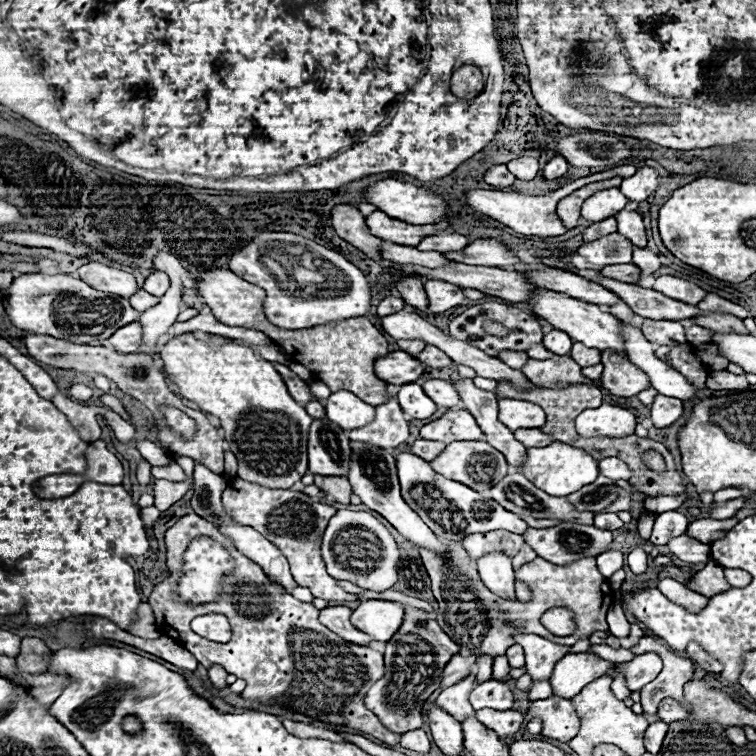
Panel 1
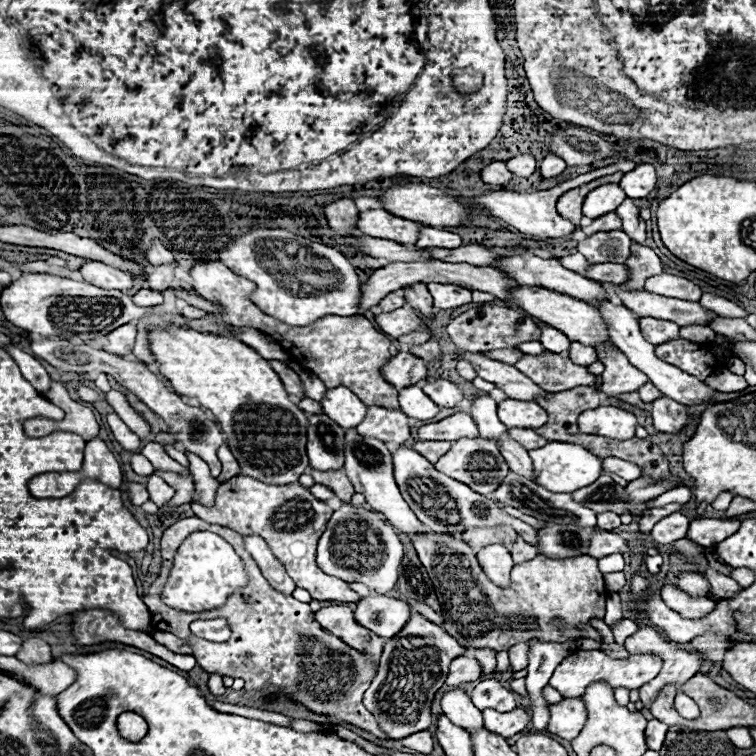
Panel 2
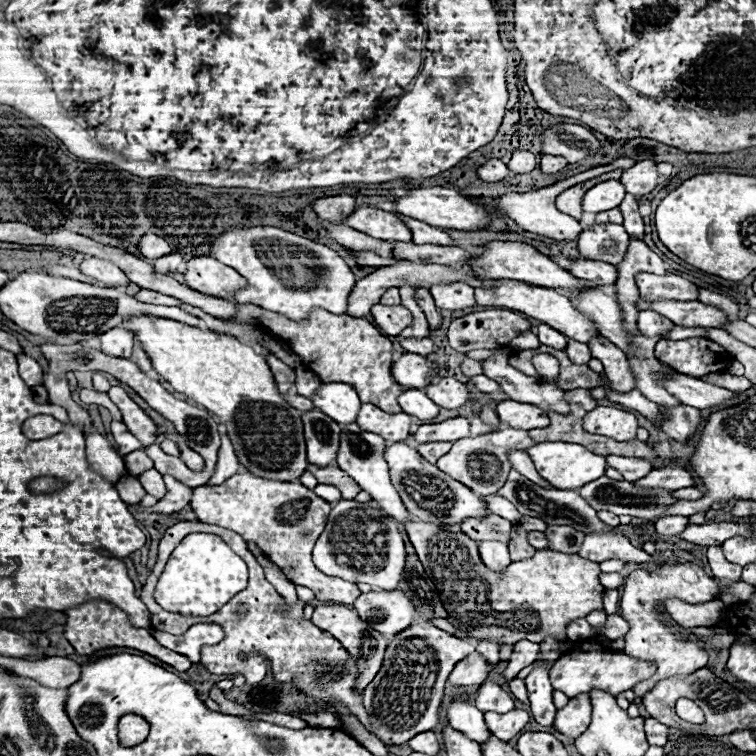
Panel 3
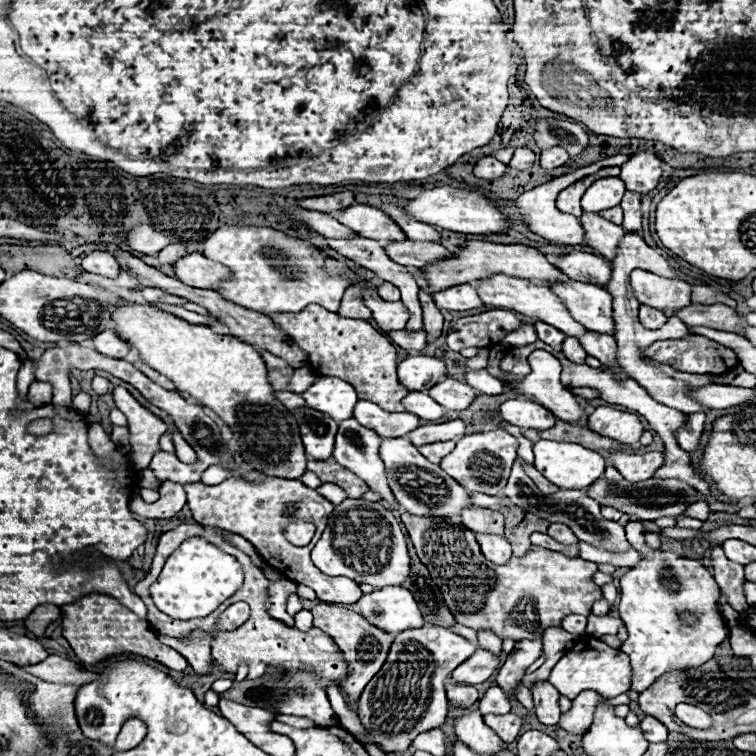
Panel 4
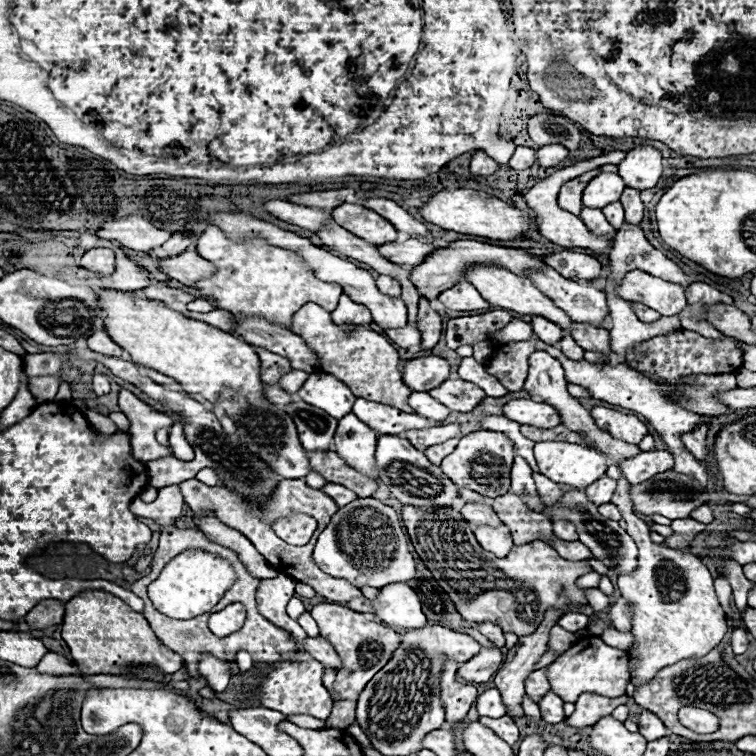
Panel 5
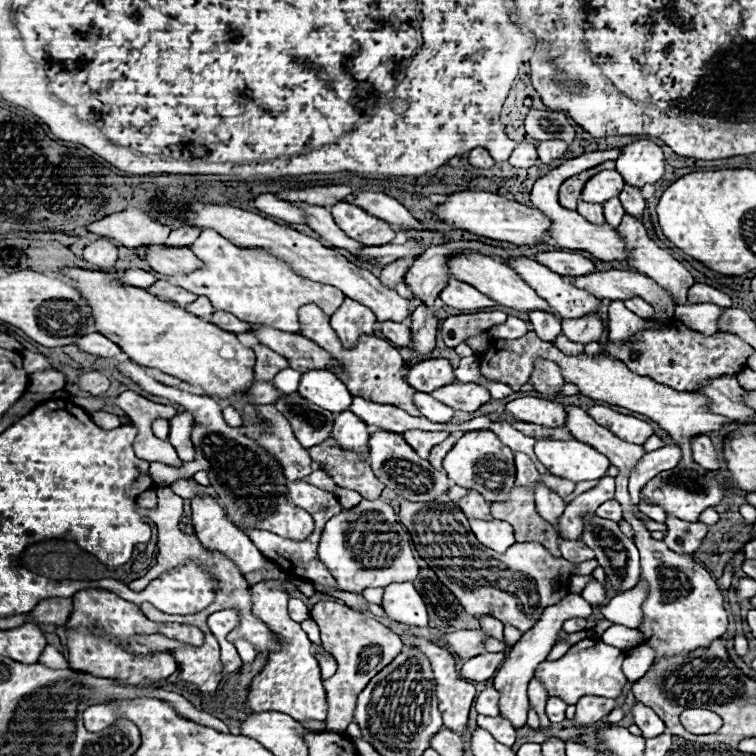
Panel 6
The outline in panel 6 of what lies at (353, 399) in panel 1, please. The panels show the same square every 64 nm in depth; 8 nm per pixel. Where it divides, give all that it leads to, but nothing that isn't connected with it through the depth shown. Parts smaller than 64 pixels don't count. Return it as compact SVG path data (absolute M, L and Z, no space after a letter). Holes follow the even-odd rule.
M330 370L302 372L302 378L298 382L298 394L334 414L348 410L352 404L352 394L348 392L346 384Z

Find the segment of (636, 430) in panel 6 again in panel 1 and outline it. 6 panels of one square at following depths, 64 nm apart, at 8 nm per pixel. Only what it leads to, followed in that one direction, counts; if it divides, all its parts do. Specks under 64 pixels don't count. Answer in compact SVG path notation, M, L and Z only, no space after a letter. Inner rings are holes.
M612 404L586 408L576 418L576 430L580 436L624 438L634 434L634 428L636 428L636 416L630 410Z

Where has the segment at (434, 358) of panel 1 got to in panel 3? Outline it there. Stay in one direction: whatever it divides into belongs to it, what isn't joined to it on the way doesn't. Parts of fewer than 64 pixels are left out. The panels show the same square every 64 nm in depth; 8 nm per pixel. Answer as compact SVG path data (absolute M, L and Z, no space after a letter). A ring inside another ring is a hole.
M398 336L398 342L406 352L416 352L422 356L432 354L432 340L430 338L400 338Z

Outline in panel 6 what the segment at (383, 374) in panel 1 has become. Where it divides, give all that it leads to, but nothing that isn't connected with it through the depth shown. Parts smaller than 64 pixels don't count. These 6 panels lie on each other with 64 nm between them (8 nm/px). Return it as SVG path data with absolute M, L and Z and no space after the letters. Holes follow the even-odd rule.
M430 358L414 364L406 376L408 384L418 392L434 392L446 384L458 382L454 376L454 368L444 358Z

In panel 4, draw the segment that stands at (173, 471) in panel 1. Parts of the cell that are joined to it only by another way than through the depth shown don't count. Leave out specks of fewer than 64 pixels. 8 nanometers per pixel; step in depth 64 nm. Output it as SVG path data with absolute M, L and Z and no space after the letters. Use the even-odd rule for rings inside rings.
M164 482L160 486L160 498L156 502L146 503L138 497L130 502L129 508L131 512L146 518L172 518L182 510L184 502L186 502L186 492L182 484Z

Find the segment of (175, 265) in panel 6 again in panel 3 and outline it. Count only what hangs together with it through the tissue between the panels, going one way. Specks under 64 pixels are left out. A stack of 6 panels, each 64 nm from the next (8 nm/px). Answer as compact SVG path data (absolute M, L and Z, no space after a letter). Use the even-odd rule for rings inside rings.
M194 256L186 262L184 270L184 280L190 288L210 294L210 296L220 296L230 302L234 302L234 292L238 288L244 288L246 282L238 272L232 268L216 262L210 256Z

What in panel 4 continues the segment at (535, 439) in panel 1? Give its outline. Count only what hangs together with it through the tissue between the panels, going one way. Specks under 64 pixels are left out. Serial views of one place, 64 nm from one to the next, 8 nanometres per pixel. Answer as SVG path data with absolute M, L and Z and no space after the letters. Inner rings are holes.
M504 430L466 434L456 444L454 452L450 452L450 456L442 458L440 468L468 490L482 492L488 496L500 496L506 488L506 480L510 476L510 466L514 462L516 448L518 448L518 440Z

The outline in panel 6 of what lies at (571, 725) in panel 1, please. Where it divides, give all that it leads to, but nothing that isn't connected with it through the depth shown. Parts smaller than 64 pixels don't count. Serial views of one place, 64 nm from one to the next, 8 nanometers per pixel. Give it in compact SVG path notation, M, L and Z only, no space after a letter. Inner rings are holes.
M582 696L576 702L574 722L584 724L584 726L586 724L594 724L594 722L602 720L604 716L608 716L614 706L616 706L616 700L610 700L610 698L602 698L602 696Z

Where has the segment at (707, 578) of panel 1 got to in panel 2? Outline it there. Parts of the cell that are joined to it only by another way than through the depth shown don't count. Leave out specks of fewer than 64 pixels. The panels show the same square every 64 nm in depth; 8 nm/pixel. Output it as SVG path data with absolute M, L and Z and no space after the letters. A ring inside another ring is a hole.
M708 568L704 572L704 576L710 580L710 598L712 600L722 600L722 598L732 598L732 596L738 596L744 588L738 586L732 578L724 576L724 574L718 574L716 570Z

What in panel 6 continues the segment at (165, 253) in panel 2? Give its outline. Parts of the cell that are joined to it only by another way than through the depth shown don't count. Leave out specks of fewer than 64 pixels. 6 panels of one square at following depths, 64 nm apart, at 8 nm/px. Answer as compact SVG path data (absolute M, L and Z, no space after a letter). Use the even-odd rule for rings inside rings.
M128 208L88 224L88 232L94 232L98 236L110 236L126 248L140 248L144 244L166 242L170 228L158 224L140 208Z

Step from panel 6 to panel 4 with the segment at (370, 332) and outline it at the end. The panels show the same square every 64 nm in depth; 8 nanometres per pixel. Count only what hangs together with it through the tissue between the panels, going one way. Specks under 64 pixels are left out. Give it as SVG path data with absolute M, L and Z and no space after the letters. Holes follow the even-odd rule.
M350 286L340 302L340 308L336 312L342 318L358 318L358 320L370 320L372 313L362 302L362 286Z

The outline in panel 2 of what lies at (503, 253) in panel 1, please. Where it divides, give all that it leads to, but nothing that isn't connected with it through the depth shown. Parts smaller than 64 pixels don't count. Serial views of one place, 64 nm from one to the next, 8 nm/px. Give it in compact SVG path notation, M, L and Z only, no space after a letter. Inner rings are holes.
M468 244L462 248L428 248L426 250L432 260L440 262L466 262L474 266L490 266L498 254L494 250L488 250L486 246L480 244Z

